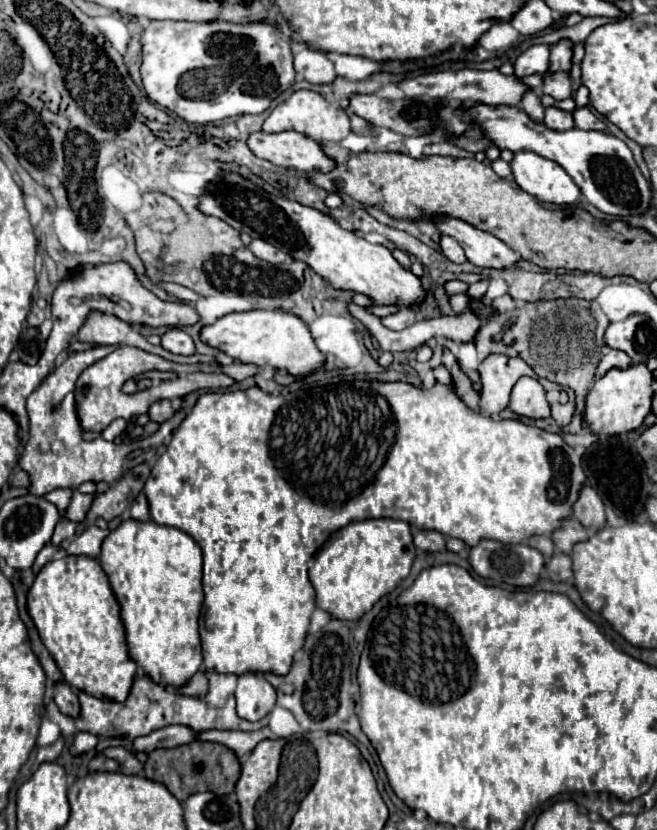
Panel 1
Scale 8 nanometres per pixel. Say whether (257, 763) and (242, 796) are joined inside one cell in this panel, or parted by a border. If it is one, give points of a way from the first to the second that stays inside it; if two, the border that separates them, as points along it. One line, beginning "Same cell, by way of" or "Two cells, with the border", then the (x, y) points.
Same cell, by way of (250, 794)

